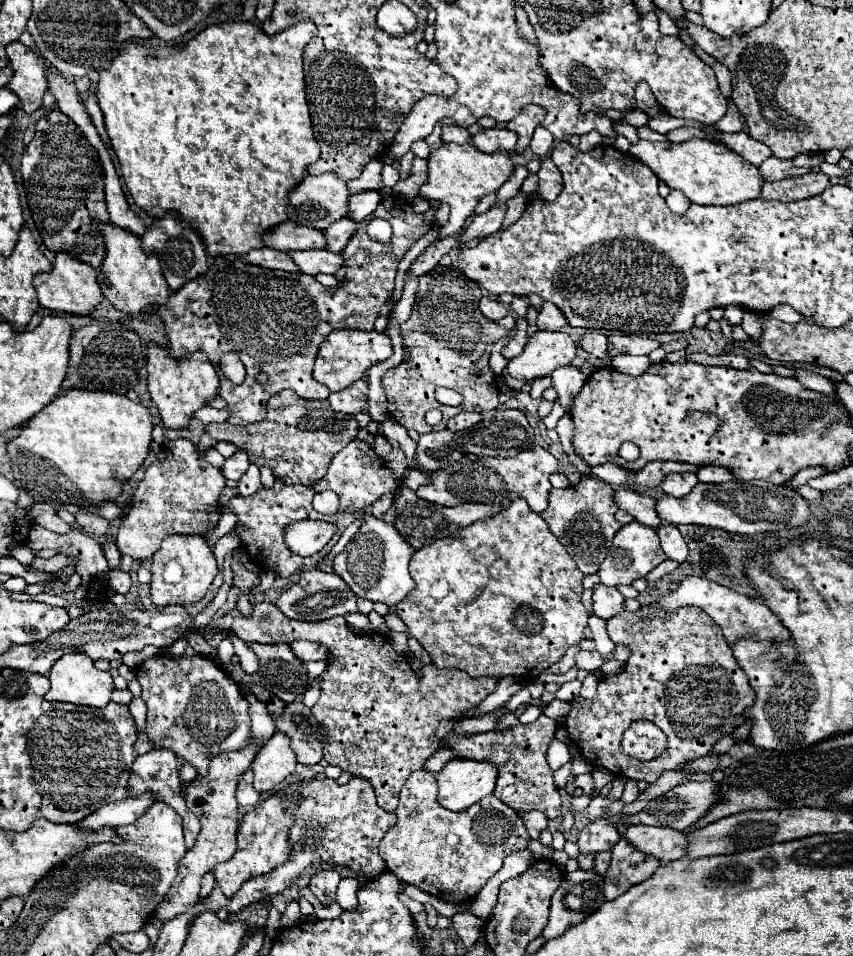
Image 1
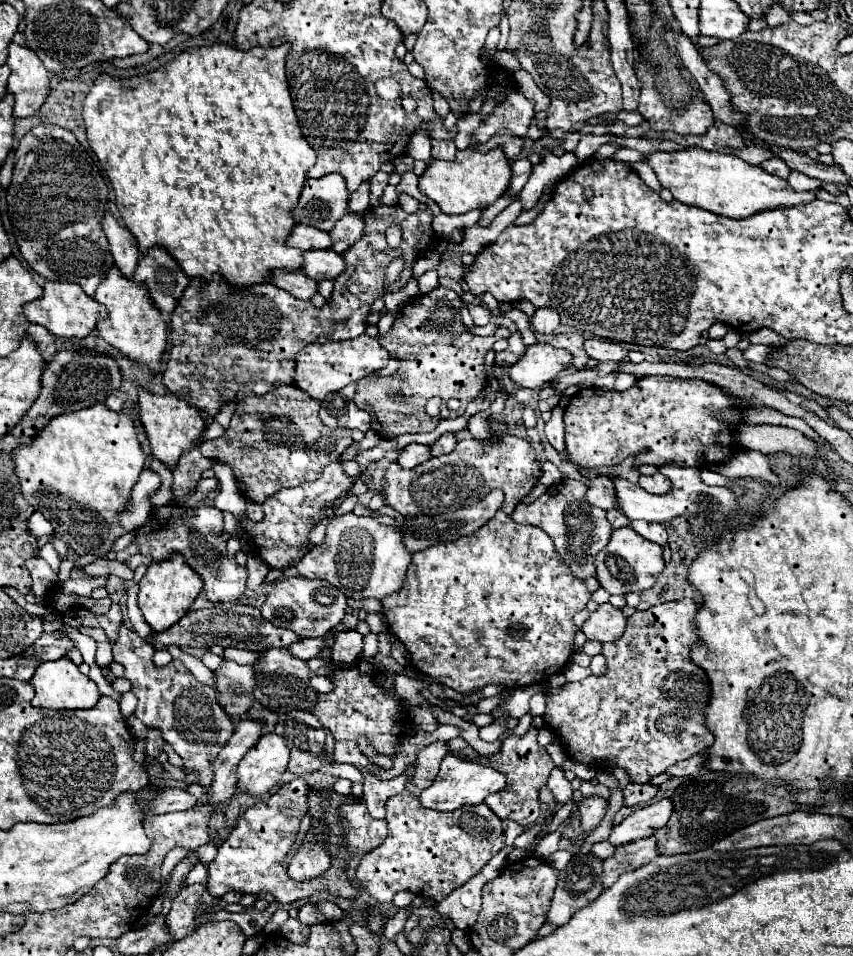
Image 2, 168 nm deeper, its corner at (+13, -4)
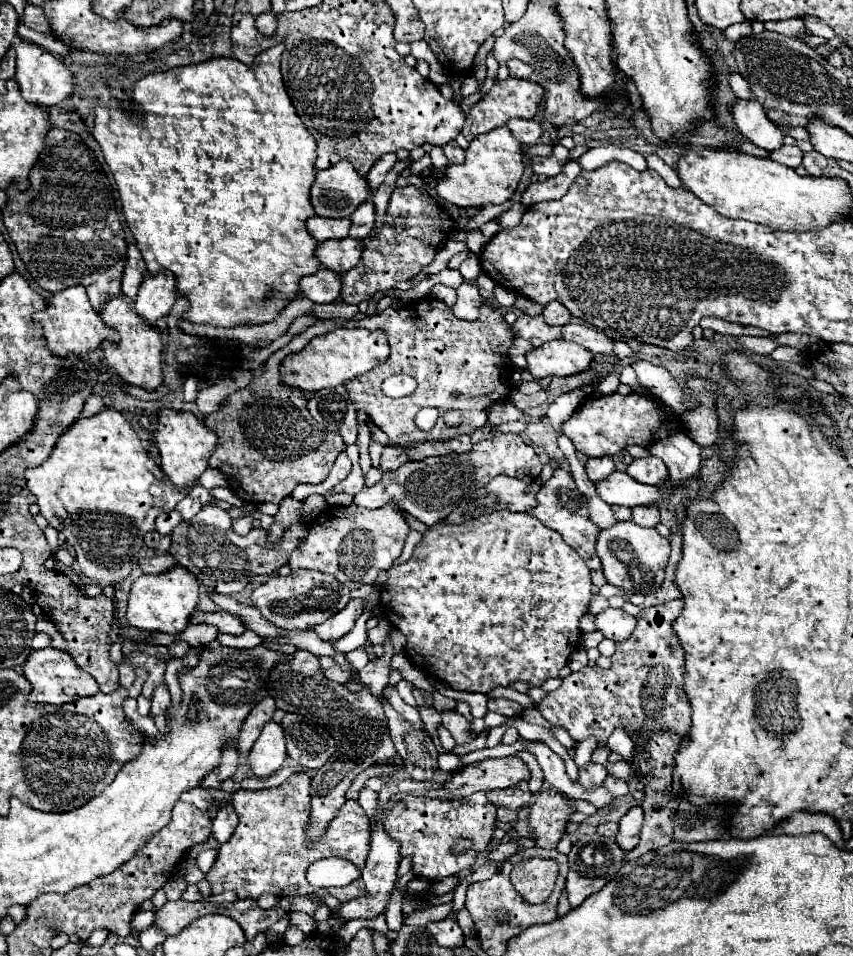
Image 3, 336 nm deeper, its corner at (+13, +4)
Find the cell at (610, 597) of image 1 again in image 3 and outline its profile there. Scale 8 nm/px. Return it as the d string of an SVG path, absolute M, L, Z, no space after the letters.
M606 608L600 614L596 614L596 630L600 630L606 638L614 642L622 642L630 638L636 626L636 618L626 614L620 608Z

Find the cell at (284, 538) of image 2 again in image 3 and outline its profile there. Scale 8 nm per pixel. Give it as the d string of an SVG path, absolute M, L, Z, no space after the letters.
M286 496L278 504L278 514L274 516L272 526L266 530L268 532L268 542L280 542L284 538L284 532L300 522L300 514L304 508L304 500L294 500L292 496Z

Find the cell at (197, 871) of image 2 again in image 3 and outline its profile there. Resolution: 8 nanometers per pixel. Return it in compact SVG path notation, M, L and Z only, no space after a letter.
M204 850L198 854L196 858L196 866L202 870L202 872L208 872L210 866L214 864L214 858L216 858L216 850Z

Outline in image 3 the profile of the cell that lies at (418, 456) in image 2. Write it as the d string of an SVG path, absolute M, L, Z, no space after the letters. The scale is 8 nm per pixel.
M388 446L382 452L382 460L380 460L380 470L396 470L398 466L402 466L408 460L408 448L400 448L400 446Z

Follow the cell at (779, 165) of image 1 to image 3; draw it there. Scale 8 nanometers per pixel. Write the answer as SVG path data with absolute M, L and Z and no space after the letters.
M782 146L774 152L770 152L770 158L774 162L780 162L784 166L790 166L790 168L798 168L800 162L802 162L802 150L798 146Z

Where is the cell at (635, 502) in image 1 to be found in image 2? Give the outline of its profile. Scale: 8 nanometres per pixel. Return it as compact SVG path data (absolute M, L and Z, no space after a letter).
M596 476L594 480L590 480L586 500L592 506L598 506L602 510L618 508L616 498L614 498L614 486L612 486L612 480L608 476Z

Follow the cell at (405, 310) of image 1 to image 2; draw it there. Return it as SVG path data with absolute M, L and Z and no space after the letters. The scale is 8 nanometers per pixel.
M474 148L460 150L456 154L454 162L446 160L432 160L420 178L418 188L432 198L442 212L446 214L466 214L470 210L484 210L492 206L510 186L510 160L500 148L494 148L490 152L478 152Z

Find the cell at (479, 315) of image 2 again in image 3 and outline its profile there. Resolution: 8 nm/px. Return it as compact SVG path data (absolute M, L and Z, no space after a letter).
M462 282L462 286L458 288L458 300L452 306L454 316L460 320L476 320L480 306L482 306L482 296L478 288L470 282Z

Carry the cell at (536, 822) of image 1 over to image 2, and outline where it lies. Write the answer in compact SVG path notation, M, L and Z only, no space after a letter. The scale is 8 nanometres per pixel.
M504 820L504 836L506 836L506 846L512 846L514 838L520 836L524 832L524 828L520 824L512 824L510 820Z

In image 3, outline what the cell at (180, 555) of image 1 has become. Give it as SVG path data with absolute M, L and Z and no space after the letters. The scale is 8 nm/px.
M172 566L162 574L142 574L130 588L130 596L128 596L128 612L126 618L134 628L142 628L142 630L158 630L158 632L166 632L166 634L178 634L188 626L188 618L190 614L196 610L196 602L198 602L198 580L194 578L194 574L190 574L190 570L186 570L184 566Z

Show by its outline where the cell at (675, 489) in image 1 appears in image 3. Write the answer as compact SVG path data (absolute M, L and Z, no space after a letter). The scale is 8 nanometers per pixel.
M648 456L648 458L640 458L634 460L628 470L626 470L634 480L642 482L642 484L660 484L668 478L668 468L666 464L656 458L656 456Z

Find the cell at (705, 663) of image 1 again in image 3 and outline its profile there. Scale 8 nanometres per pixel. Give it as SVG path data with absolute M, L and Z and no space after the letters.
M682 598L662 606L640 610L640 614L636 616L638 624L634 634L626 642L616 644L616 652L612 654L612 666L608 670L598 666L586 666L578 672L572 672L568 678L562 680L558 690L548 692L546 698L538 704L540 714L550 724L566 728L576 742L596 738L598 744L606 744L616 728L622 728L636 746L646 746L654 732L664 730L674 732L680 740L690 738L690 702L686 698L686 692L682 690L682 680L686 674L684 654L682 646L678 646L678 636L674 634L674 618L678 618L678 614L682 614Z

